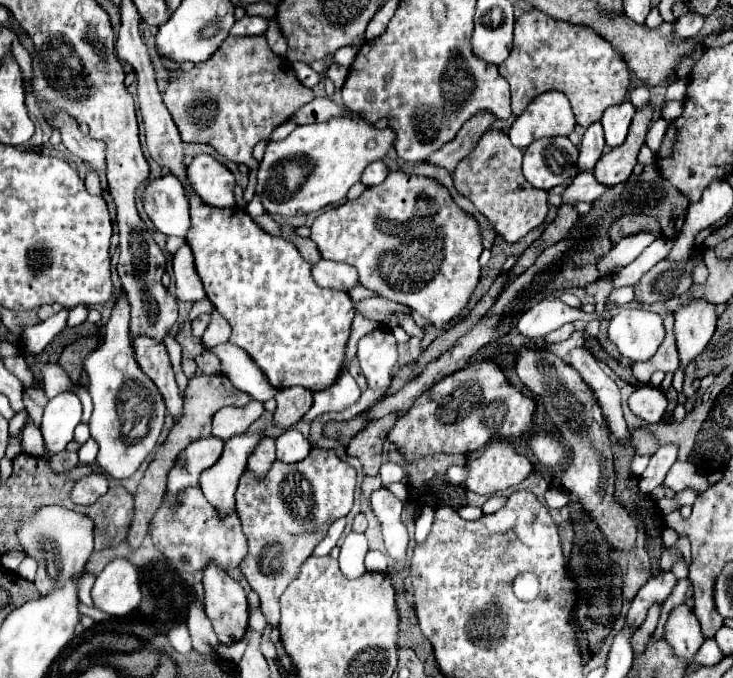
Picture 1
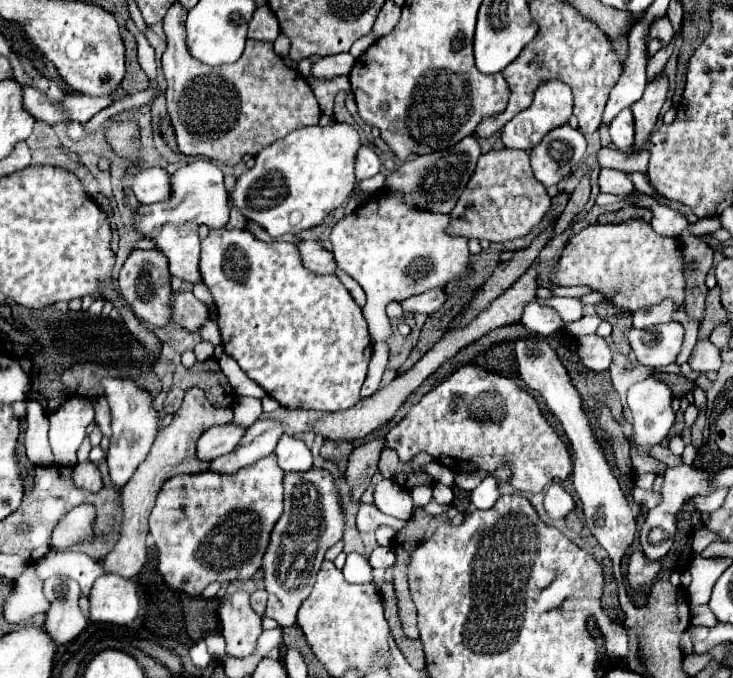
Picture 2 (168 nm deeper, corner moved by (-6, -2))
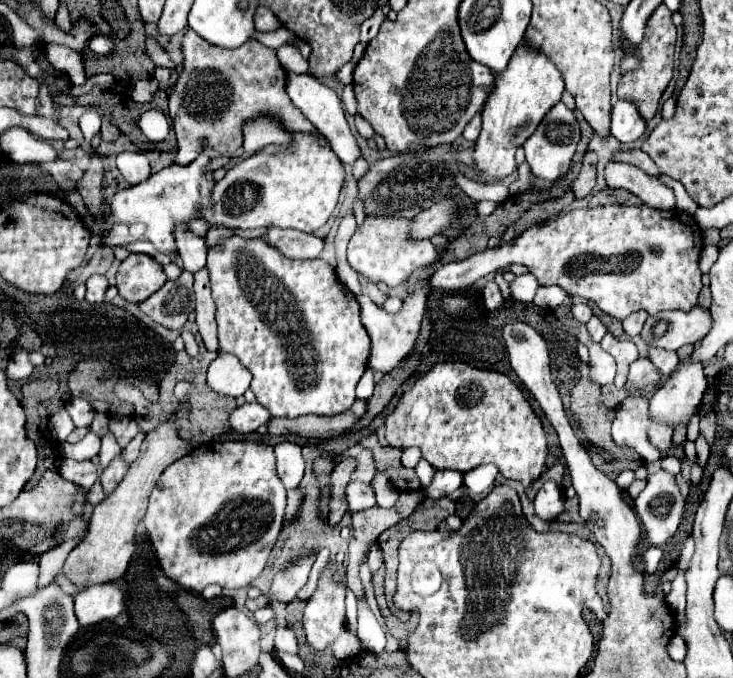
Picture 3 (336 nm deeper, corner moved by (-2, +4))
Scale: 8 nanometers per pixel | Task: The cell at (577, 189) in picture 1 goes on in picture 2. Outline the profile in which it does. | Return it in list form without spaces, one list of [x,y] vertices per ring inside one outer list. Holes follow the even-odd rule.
[[[601,169],[599,171],[599,191],[611,193],[611,195],[629,195],[633,191],[633,183],[625,171]]]

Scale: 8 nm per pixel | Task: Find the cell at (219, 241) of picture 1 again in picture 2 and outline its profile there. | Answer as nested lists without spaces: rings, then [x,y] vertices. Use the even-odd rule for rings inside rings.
[[[211,229],[209,235],[201,241],[201,277],[203,277],[203,283],[209,287],[213,299],[217,303],[223,349],[227,351],[227,355],[231,355],[239,363],[239,367],[253,381],[257,381],[267,391],[267,395],[275,397],[283,407],[303,405],[305,409],[319,409],[319,411],[343,411],[343,409],[353,407],[361,399],[359,391],[361,391],[361,385],[365,381],[367,365],[371,359],[371,341],[369,341],[369,333],[367,333],[367,323],[361,315],[361,307],[353,301],[349,291],[337,279],[337,275],[317,275],[317,273],[311,273],[309,269],[305,269],[301,263],[299,249],[291,243],[283,243],[283,241],[265,243],[265,241],[259,241],[247,229]]]

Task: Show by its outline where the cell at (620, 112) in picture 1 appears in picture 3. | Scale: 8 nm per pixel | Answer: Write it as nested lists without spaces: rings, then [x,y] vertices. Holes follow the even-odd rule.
[[[617,101],[613,105],[611,133],[617,141],[621,141],[621,143],[637,141],[639,137],[643,137],[645,129],[647,129],[647,123],[631,101]]]

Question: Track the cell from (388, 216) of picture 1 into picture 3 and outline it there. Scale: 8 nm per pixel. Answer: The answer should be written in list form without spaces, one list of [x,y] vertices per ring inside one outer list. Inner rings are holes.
[[[365,217],[365,223],[355,231],[353,239],[349,241],[347,259],[349,265],[357,271],[367,275],[373,283],[387,283],[389,287],[397,287],[407,281],[415,271],[423,269],[425,265],[435,259],[437,249],[429,239],[413,241],[407,239],[407,219],[383,219],[383,217]]]

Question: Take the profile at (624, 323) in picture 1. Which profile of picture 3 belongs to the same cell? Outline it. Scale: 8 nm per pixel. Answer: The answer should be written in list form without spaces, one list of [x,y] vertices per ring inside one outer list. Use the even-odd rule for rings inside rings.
[[[695,305],[689,311],[663,311],[647,319],[641,337],[649,345],[677,351],[687,343],[701,341],[711,331],[711,311]]]

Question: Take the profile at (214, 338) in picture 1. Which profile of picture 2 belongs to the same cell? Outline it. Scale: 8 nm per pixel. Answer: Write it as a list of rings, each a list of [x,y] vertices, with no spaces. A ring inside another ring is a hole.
[[[199,283],[199,285],[195,285],[195,287],[193,287],[193,295],[195,295],[199,301],[203,301],[203,303],[207,305],[207,309],[209,309],[209,311],[211,311],[211,315],[213,315],[213,319],[217,321],[217,309],[215,309],[215,301],[213,301],[213,297],[211,297],[209,289],[207,289],[203,283]]]

